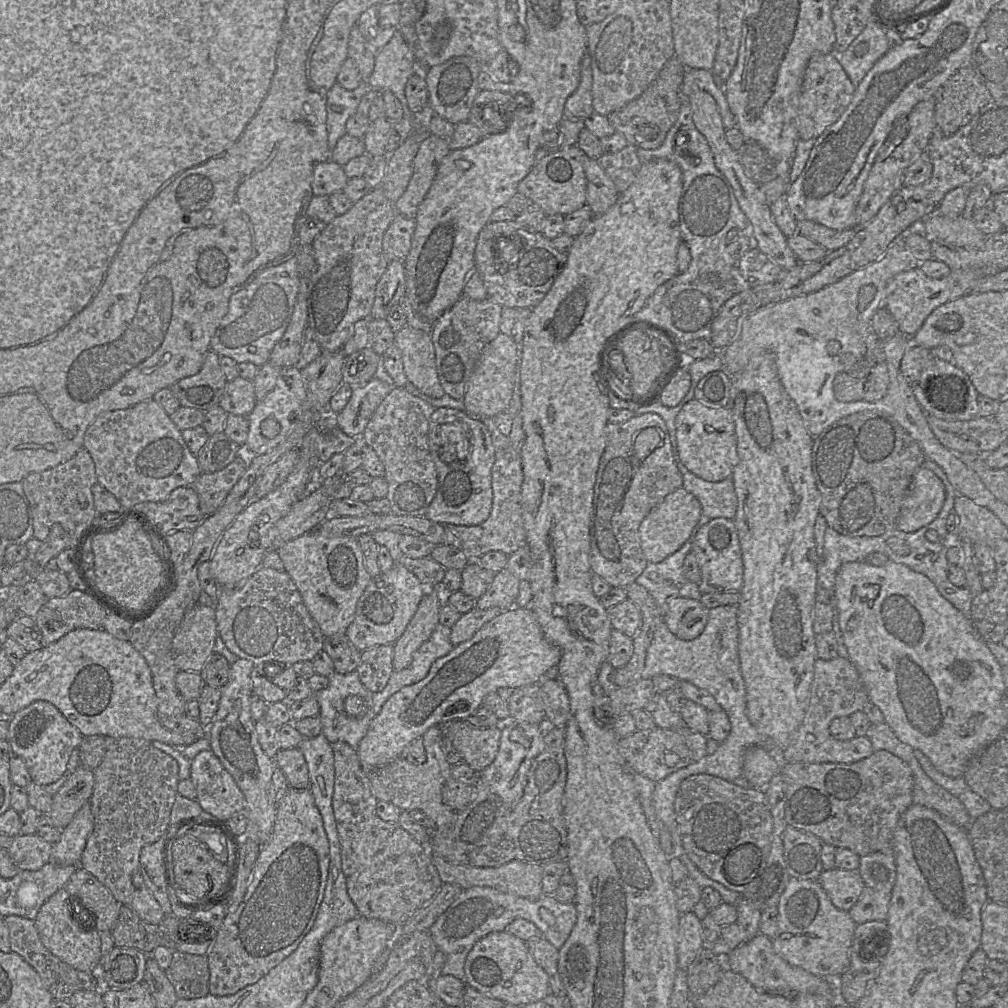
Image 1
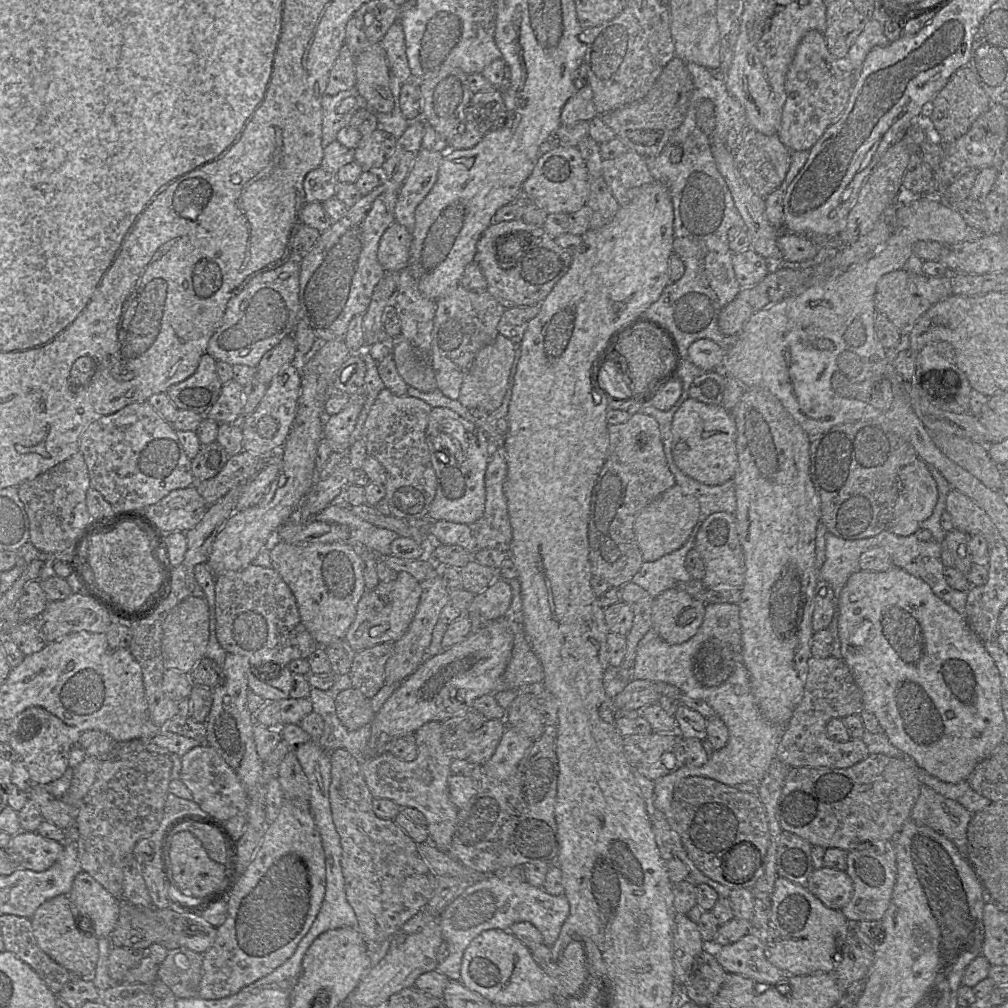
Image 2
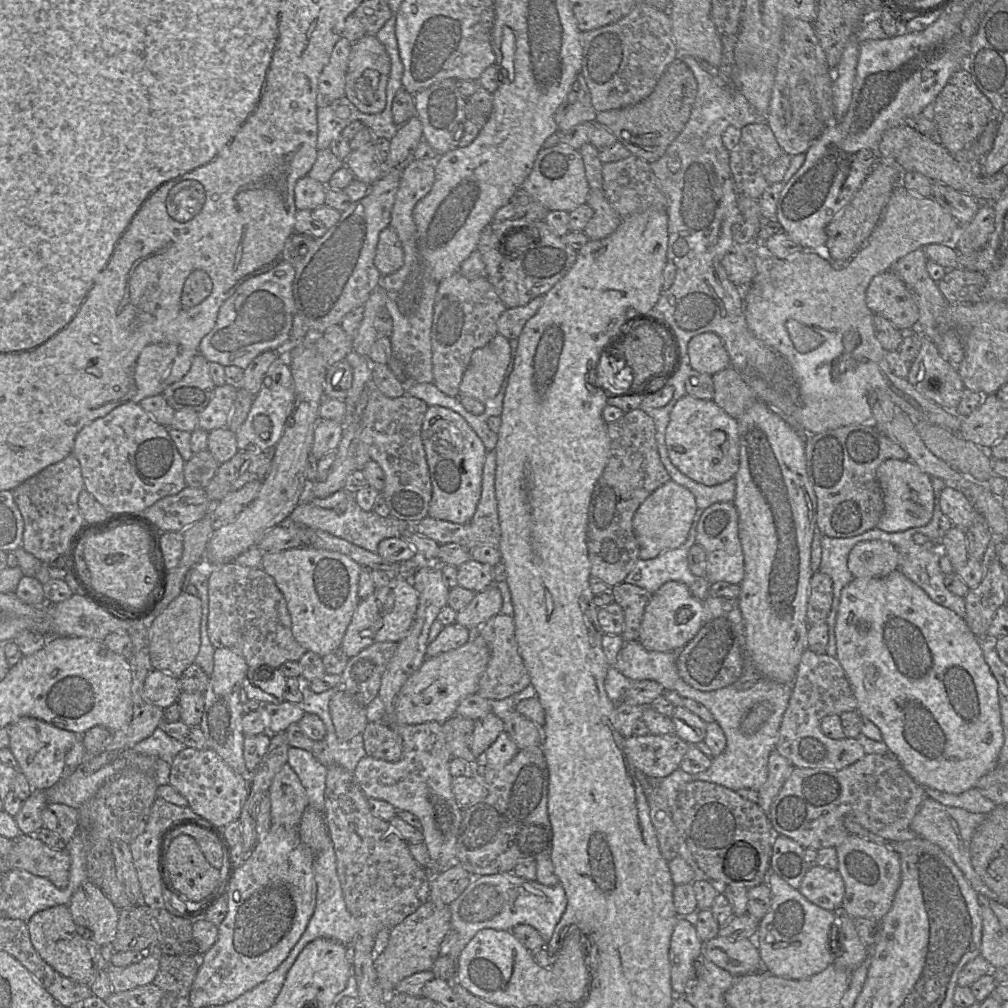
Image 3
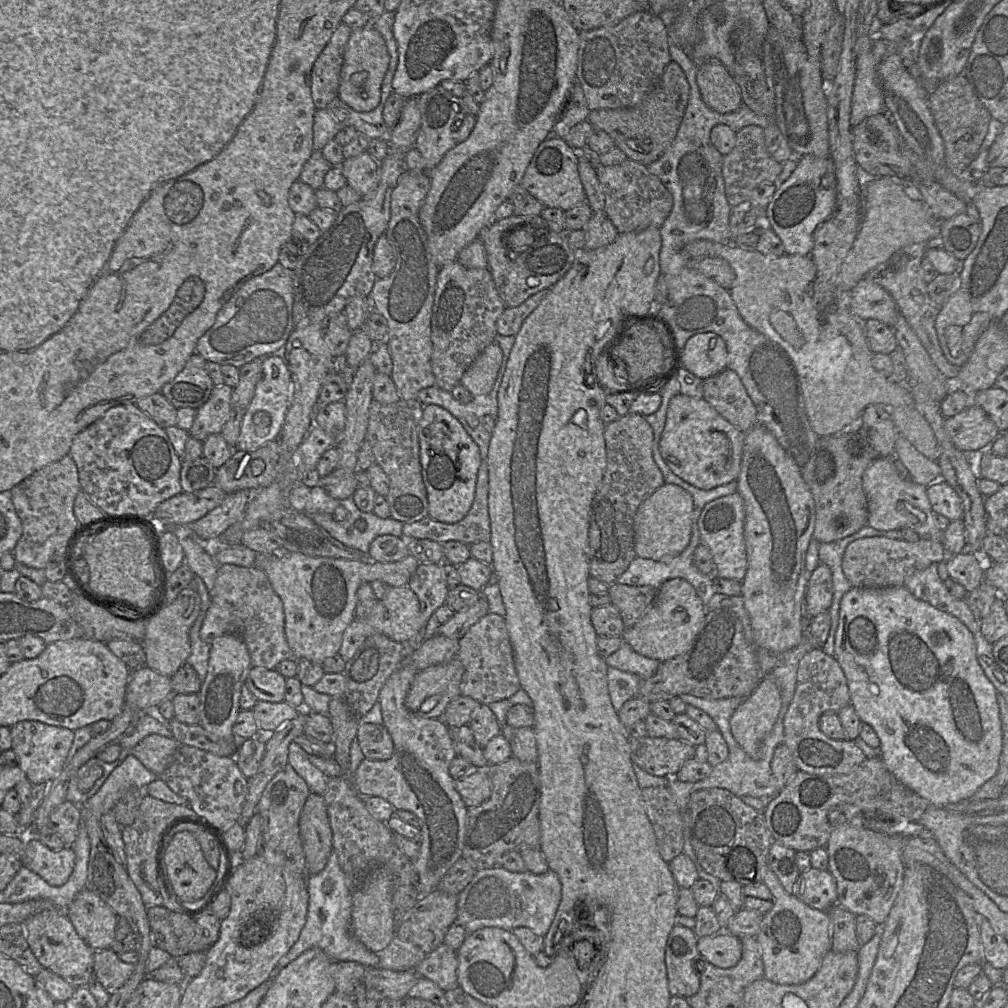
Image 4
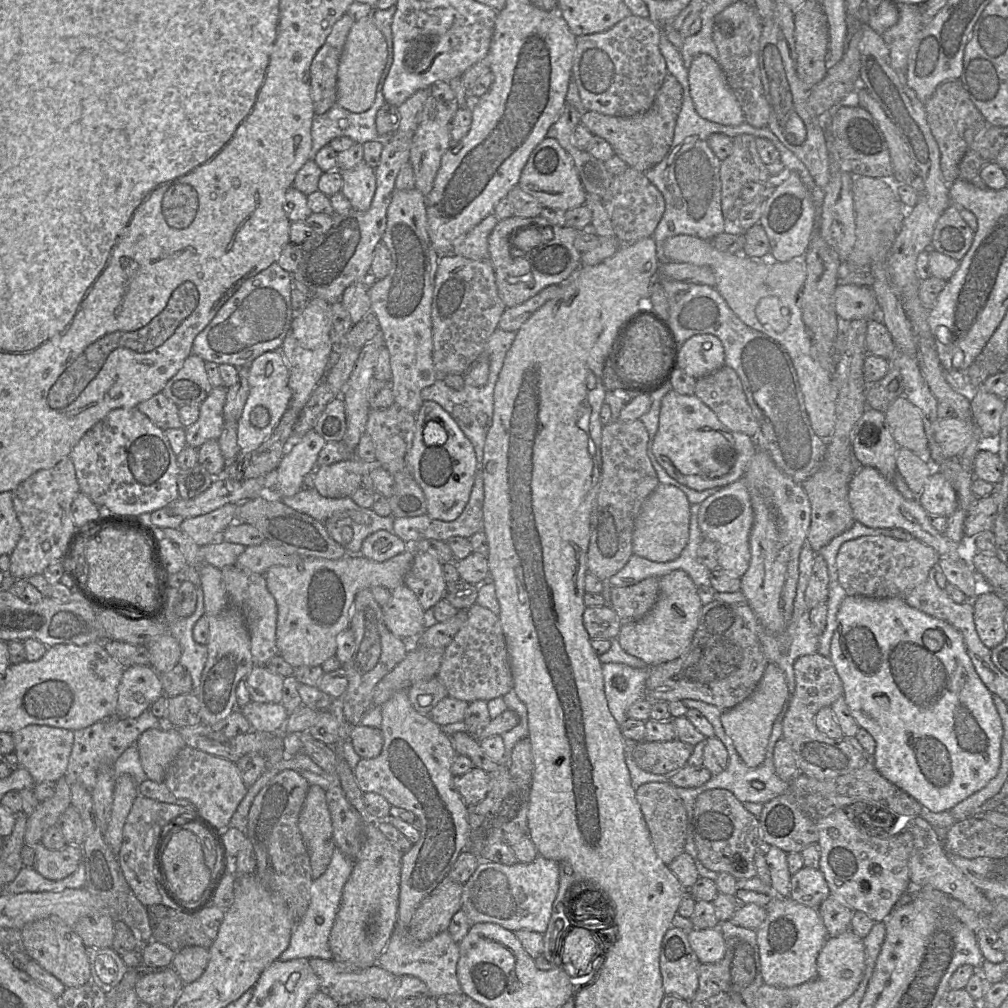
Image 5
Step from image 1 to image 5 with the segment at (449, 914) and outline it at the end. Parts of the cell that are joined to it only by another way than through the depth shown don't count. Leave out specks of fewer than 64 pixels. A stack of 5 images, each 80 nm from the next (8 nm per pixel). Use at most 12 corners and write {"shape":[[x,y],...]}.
{"shape":[[480,860],[463,885],[470,923],[545,933],[559,865]]}

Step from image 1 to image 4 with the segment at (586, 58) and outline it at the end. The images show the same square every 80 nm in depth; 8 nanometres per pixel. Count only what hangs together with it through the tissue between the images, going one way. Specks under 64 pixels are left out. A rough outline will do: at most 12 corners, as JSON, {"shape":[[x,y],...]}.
{"shape":[[575,82],[554,125],[567,139],[590,112],[583,89]]}

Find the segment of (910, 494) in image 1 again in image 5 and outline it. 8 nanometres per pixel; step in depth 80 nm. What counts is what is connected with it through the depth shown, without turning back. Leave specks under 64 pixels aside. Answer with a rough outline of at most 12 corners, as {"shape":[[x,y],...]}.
{"shape":[[865,466],[849,483],[856,521],[902,528],[942,558],[958,544],[933,527],[917,498]]}

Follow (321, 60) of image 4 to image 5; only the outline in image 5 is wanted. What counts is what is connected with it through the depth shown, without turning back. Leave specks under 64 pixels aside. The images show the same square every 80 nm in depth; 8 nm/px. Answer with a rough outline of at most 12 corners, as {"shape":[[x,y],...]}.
{"shape":[[344,14],[310,65],[313,110],[336,103],[340,56],[354,19]]}

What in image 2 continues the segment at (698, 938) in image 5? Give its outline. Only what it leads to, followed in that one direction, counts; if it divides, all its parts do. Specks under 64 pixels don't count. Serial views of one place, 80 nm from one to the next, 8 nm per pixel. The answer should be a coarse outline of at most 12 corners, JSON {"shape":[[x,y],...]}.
{"shape":[[756,932],[714,955],[729,974],[790,992]]}

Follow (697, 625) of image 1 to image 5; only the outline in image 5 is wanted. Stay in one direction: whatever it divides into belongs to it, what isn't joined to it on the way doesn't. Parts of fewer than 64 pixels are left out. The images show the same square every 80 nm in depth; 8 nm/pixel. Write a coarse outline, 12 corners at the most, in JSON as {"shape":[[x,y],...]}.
{"shape":[[691,577],[659,578],[653,608],[621,626],[620,647],[649,667],[689,648],[702,606]]}

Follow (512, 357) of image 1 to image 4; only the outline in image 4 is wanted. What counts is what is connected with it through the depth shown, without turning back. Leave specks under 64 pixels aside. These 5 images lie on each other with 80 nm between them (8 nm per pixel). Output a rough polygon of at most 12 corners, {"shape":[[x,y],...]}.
{"shape":[[492,342],[460,383],[473,396],[490,393],[502,359]]}

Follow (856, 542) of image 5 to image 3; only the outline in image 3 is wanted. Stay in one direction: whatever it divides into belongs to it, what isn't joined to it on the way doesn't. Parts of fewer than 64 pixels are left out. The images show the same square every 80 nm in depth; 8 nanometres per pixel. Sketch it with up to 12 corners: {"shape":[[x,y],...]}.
{"shape":[[862,541],[847,567],[854,578],[885,577],[898,569],[887,541]]}

